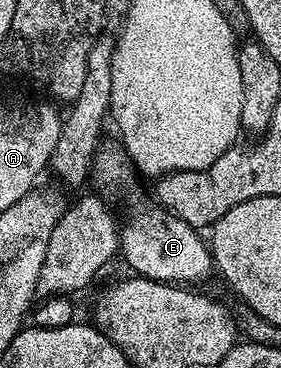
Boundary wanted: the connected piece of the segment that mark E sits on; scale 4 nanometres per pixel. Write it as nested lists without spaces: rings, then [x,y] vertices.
[[[151,204],[142,206],[130,214],[130,226],[123,225],[120,230],[120,254],[126,257],[126,262],[131,266],[133,273],[139,278],[151,278],[157,282],[171,284],[198,284],[209,276],[210,270],[215,269],[213,257],[207,239],[199,231],[191,228],[180,216],[176,216],[164,206]]]

